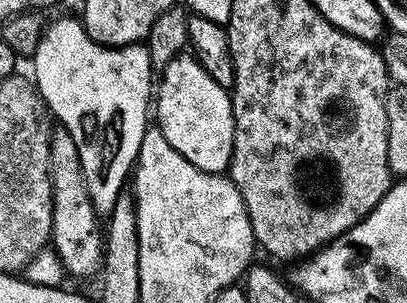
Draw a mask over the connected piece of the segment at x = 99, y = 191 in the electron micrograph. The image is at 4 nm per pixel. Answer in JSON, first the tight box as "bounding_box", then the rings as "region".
{"bounding_box":[31,16,155,214],"region":[[[65,16],[62,20],[55,21],[54,24],[52,21],[46,27],[43,38],[37,47],[37,53],[31,57],[31,64],[33,64],[31,76],[35,81],[35,87],[37,92],[44,98],[45,106],[49,109],[52,119],[60,127],[65,128],[67,134],[71,134],[71,138],[75,138],[75,146],[79,146],[79,162],[83,162],[83,178],[87,178],[87,190],[91,194],[91,202],[95,206],[95,210],[99,214],[108,214],[115,206],[118,196],[126,191],[131,169],[137,163],[137,155],[139,154],[139,146],[143,142],[143,134],[151,124],[151,97],[155,92],[155,69],[149,57],[148,47],[144,43],[140,43],[129,44],[126,48],[104,48],[85,33],[85,25],[80,19],[72,20],[71,17]]]}

